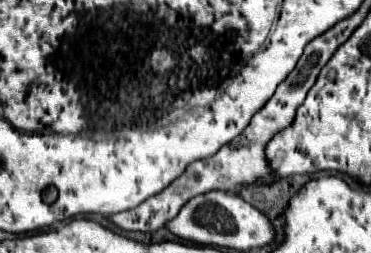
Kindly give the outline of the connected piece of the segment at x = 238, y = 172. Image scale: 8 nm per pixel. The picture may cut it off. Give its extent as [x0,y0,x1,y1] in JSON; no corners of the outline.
[108,16,352,232]

